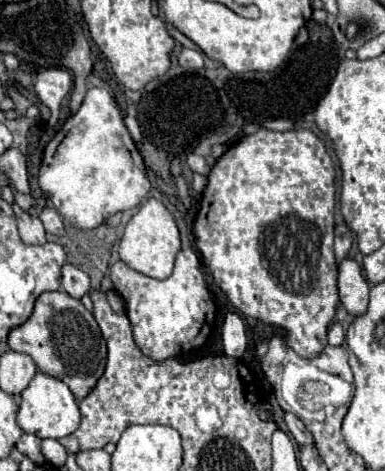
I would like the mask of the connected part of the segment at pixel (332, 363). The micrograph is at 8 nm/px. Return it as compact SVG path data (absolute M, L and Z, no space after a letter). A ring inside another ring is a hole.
M325 346L323 352L317 356L317 362L313 362L319 370L327 370L339 378L345 378L351 382L353 374L347 364L347 348L345 346Z

